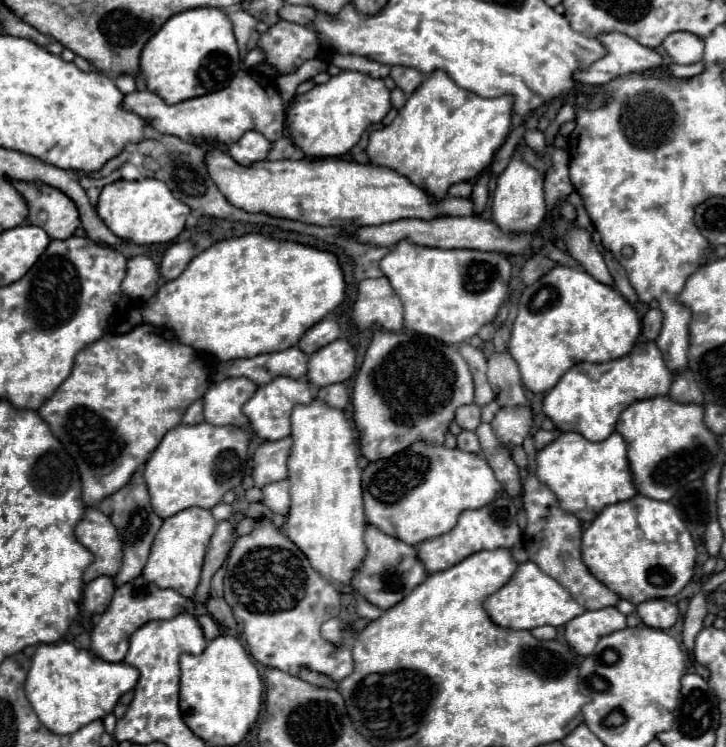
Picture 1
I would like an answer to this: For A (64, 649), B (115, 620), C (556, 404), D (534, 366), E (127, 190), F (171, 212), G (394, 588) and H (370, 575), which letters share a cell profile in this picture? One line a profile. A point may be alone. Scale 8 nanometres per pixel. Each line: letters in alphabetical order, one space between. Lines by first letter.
A
B
C
D
E F
G H

